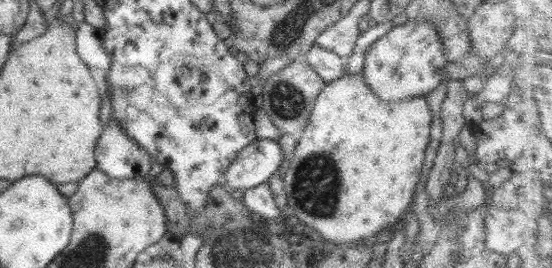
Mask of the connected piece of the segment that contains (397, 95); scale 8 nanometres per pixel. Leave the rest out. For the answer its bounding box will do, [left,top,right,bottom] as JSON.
[361,19,451,103]

